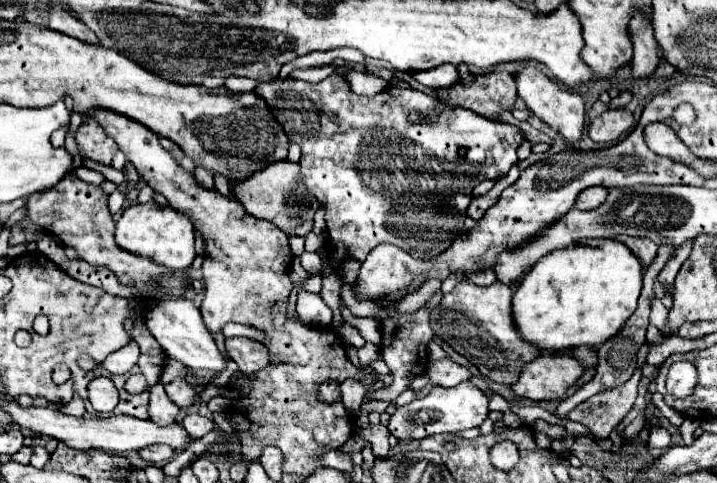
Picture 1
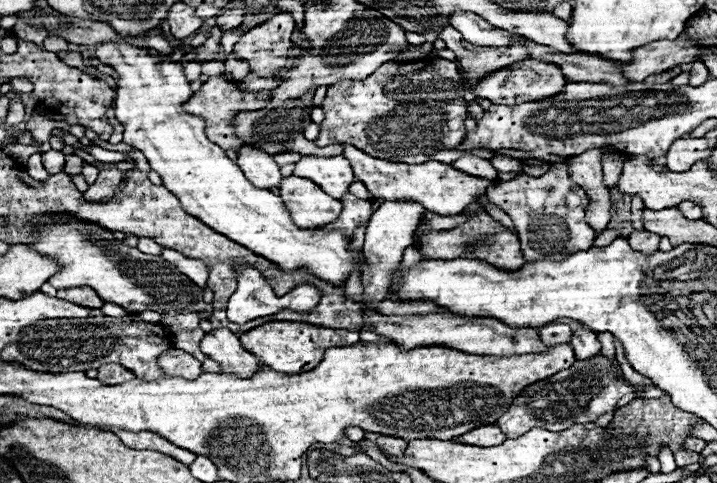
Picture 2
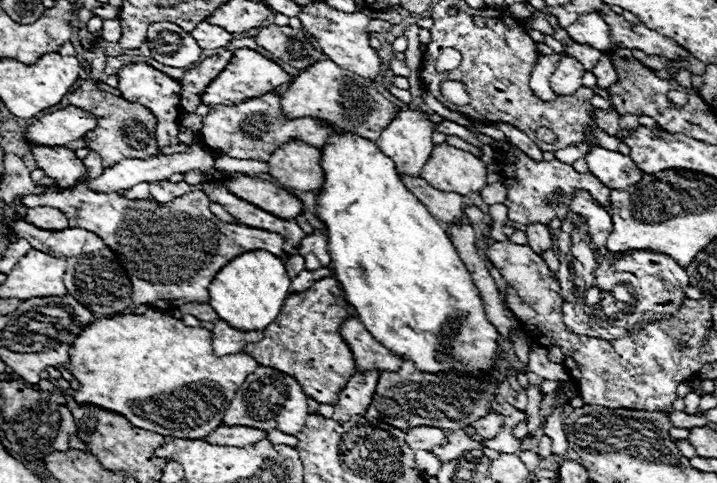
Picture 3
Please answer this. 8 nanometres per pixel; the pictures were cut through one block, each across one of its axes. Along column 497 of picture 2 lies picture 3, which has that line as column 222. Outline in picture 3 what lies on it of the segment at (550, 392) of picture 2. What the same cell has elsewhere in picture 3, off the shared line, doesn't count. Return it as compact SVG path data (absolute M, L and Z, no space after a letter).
M260 366L238 388L238 394L230 402L222 424L248 426L248 428L260 428L260 430L276 428L284 434L296 434L304 428L306 416L310 414L306 402L308 402L308 396L304 394L302 386L292 376L288 376L280 370L274 370L274 368Z

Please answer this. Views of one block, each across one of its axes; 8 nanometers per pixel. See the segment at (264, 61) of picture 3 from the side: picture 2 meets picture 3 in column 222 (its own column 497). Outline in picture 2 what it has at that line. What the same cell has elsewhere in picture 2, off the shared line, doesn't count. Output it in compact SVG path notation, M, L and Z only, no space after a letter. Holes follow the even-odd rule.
M520 60L520 62L514 62L502 70L496 70L488 76L484 76L482 80L478 80L476 84L472 84L464 72L462 66L458 66L462 78L464 78L464 84L466 88L470 88L478 98L486 98L490 100L492 104L506 104L506 106L514 106L514 104L522 104L522 102L534 102L534 100L544 100L544 98L550 98L554 94L558 94L566 80L564 80L564 74L558 66L552 66L548 62L542 62L542 60ZM514 66L520 66L520 68L514 68Z

